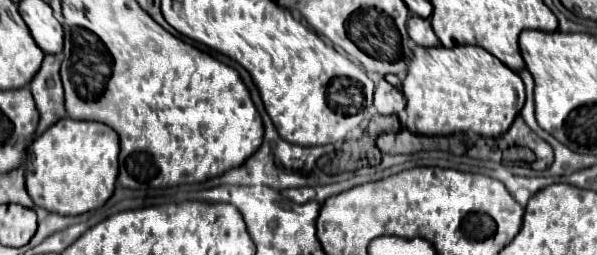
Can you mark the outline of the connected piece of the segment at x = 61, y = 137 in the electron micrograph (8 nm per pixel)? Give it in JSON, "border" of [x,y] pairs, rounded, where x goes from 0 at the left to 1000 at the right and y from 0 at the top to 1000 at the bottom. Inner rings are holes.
{"border":[[[116,455],[55,549],[45,588],[42,698],[55,792],[82,831],[129,847],[169,816],[189,761],[199,667],[199,525],[173,478],[139,478]]]}

